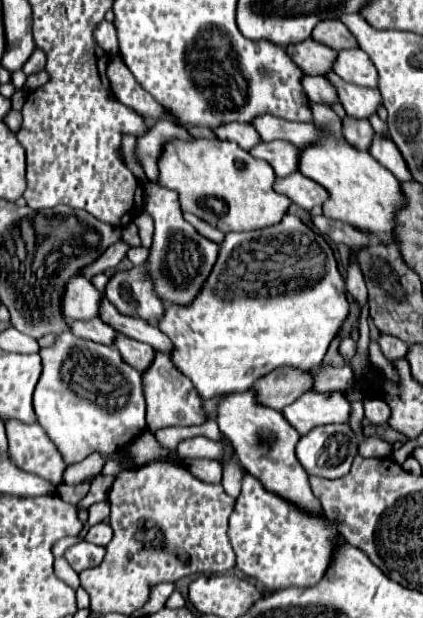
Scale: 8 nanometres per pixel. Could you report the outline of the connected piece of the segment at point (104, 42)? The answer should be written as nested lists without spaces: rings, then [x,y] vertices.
[[[104,20],[98,30],[96,30],[96,40],[100,42],[100,46],[104,50],[108,50],[110,56],[116,56],[118,54],[118,36],[116,36],[116,28],[112,22]]]

